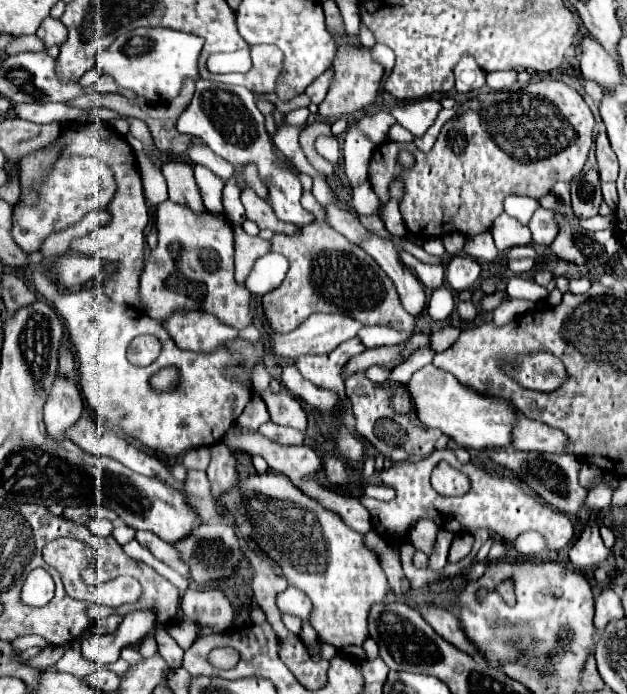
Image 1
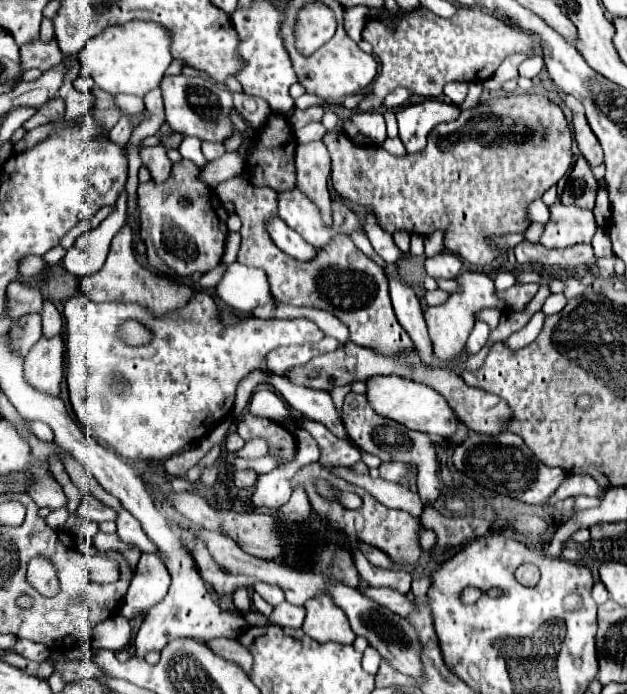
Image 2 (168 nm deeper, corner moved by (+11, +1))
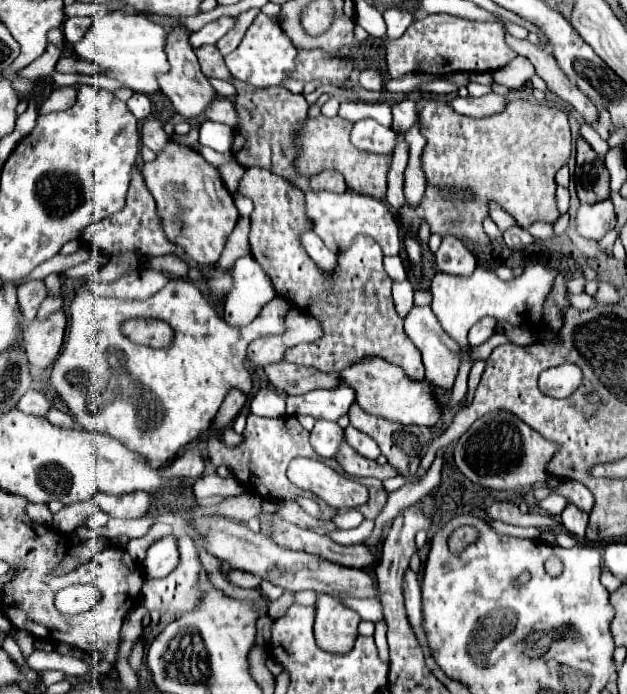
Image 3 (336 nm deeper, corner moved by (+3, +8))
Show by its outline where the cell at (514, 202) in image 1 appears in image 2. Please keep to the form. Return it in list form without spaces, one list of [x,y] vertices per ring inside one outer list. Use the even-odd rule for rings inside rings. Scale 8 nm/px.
[[[538,199],[538,201],[534,201],[532,205],[530,205],[530,217],[532,217],[532,221],[540,221],[540,223],[548,223],[548,205],[544,205],[544,201],[542,199]]]

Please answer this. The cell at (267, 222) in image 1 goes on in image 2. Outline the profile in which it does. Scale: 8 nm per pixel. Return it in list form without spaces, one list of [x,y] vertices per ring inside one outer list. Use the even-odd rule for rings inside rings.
[[[274,217],[268,221],[268,233],[272,237],[272,241],[290,257],[298,259],[298,261],[310,261],[312,257],[316,257],[316,249],[312,245],[308,245],[294,229],[290,229],[282,219]]]

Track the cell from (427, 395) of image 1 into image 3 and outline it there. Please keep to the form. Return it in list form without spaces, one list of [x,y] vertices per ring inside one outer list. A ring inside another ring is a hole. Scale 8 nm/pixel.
[[[364,358],[364,362],[350,366],[340,372],[344,384],[356,390],[356,402],[368,414],[390,418],[402,424],[436,426],[438,424],[438,402],[432,394],[432,384],[426,380],[412,380],[400,366],[388,364],[380,358]]]

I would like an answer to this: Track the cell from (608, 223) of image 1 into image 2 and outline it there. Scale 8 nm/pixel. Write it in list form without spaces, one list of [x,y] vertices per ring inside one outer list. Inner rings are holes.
[[[554,203],[550,207],[550,213],[552,217],[540,239],[544,247],[572,247],[592,241],[596,233],[596,221],[590,209]]]

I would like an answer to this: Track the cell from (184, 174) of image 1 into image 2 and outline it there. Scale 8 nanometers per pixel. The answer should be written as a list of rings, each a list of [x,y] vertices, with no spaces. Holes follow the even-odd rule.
[[[154,145],[154,147],[142,147],[140,149],[142,155],[142,163],[150,169],[152,179],[154,181],[164,181],[170,175],[172,169],[172,161],[166,155],[166,149],[162,145]]]

